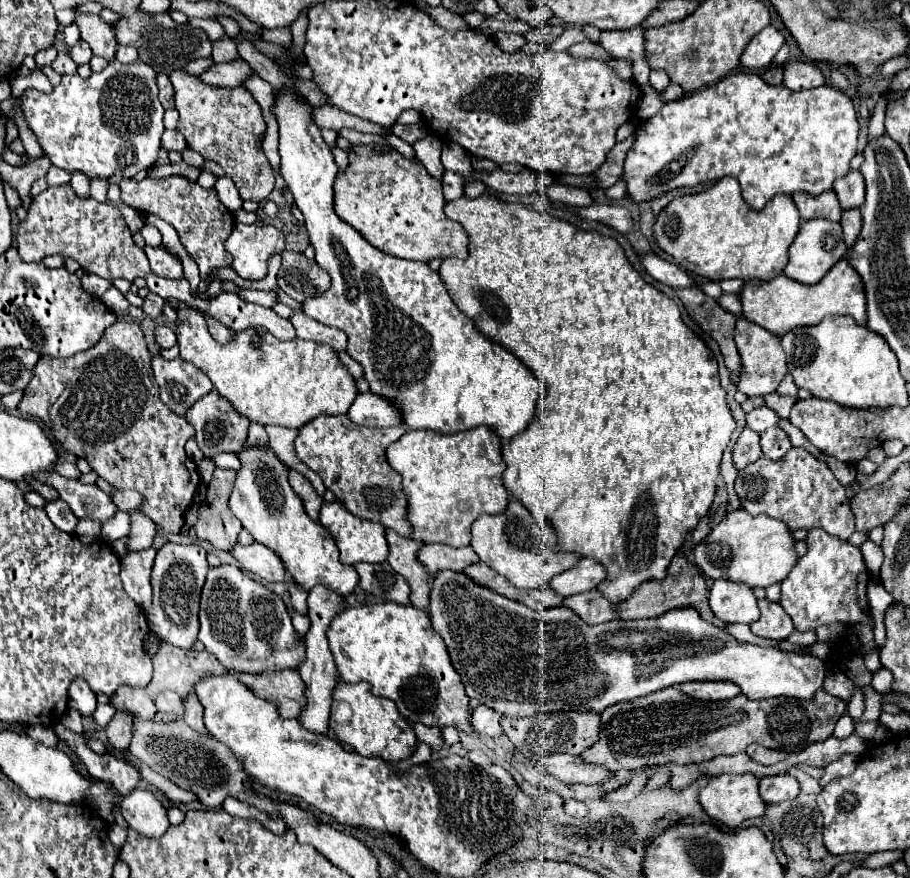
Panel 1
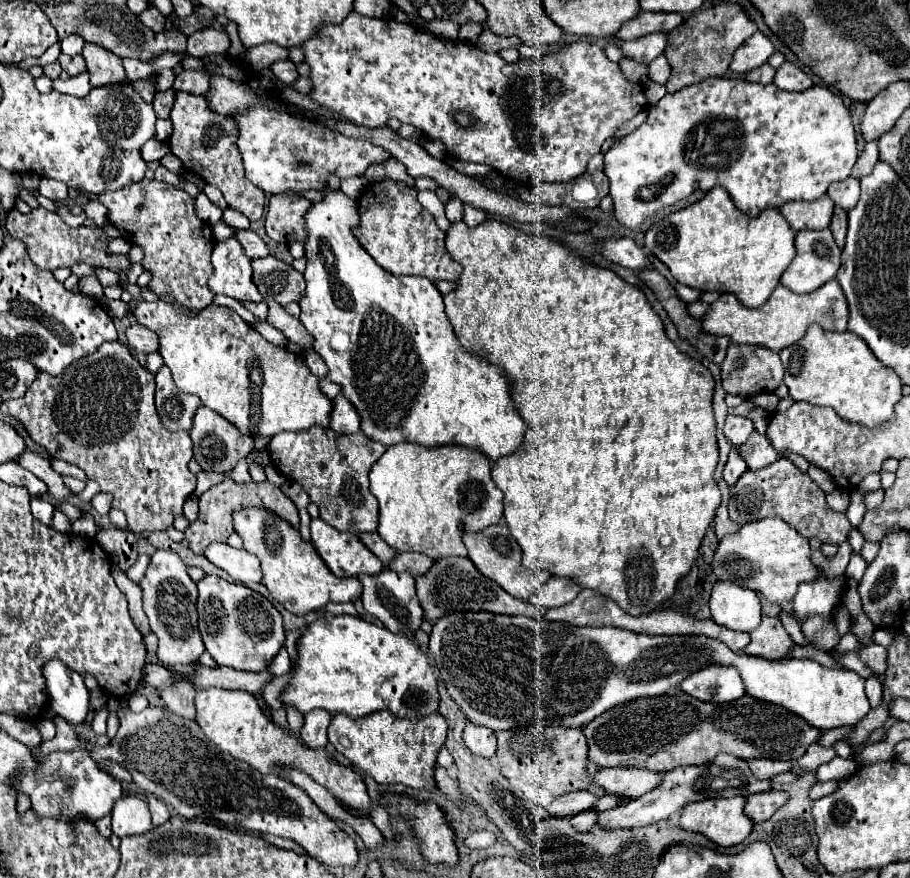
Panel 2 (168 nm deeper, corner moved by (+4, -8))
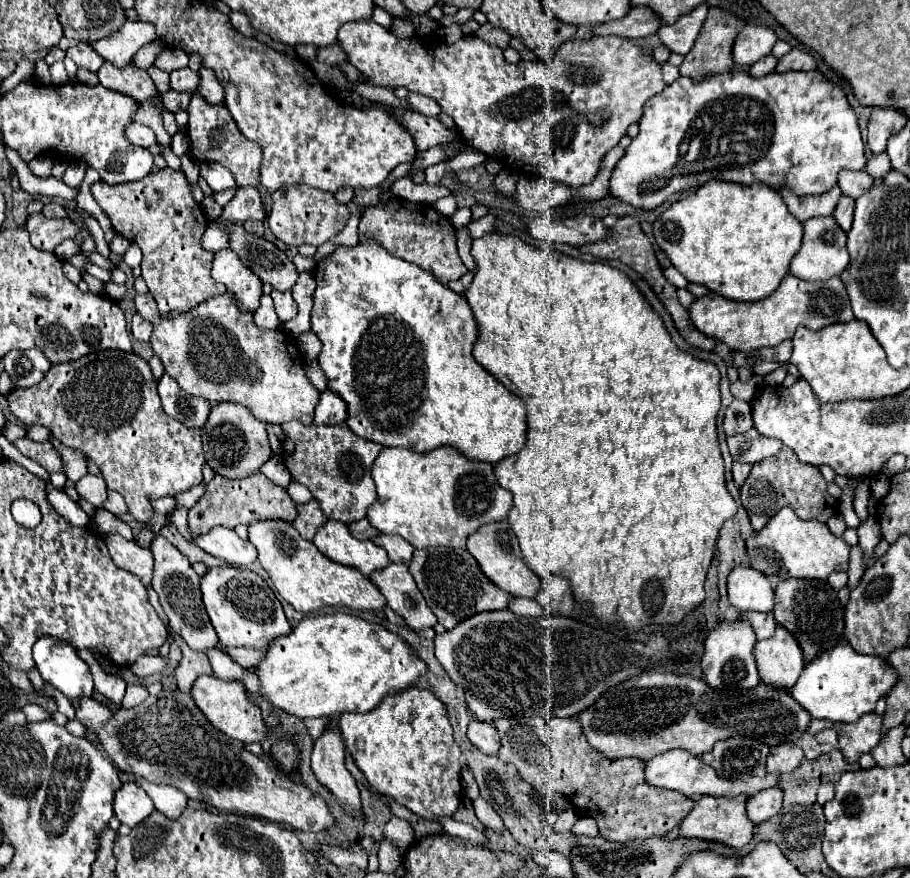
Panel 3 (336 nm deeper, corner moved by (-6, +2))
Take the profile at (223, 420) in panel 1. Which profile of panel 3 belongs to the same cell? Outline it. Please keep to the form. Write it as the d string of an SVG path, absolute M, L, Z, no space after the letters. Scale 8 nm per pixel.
M214 403L206 425L202 427L202 443L206 463L228 479L248 477L260 469L262 463L270 459L270 443L266 435L266 425L256 421L248 409L238 403Z

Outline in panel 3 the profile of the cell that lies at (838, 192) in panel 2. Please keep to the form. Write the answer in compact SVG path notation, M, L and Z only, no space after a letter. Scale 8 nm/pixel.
M840 171L838 175L838 185L842 189L844 195L852 197L852 199L858 199L860 195L864 195L870 187L872 187L874 179L866 173L866 171Z

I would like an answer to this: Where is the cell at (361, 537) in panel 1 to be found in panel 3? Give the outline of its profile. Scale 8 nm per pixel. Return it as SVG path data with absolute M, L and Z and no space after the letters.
M326 521L316 531L314 545L332 561L348 567L356 567L362 575L386 567L390 563L388 553L372 541L358 541L342 521Z

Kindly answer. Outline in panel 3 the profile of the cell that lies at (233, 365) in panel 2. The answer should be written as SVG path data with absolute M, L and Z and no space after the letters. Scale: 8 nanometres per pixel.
M150 293L134 297L136 311L154 325L152 333L152 349L166 367L166 373L178 381L178 385L198 397L208 399L210 403L234 401L250 409L250 413L262 423L286 423L290 419L300 419L304 425L312 425L312 411L316 409L316 399L320 399L320 391L306 377L306 363L298 351L294 339L288 339L280 329L262 329L254 323L254 317L248 311L240 311L236 299L232 295L222 293L212 299L206 299L196 309L182 313L178 317L162 317L156 301Z

